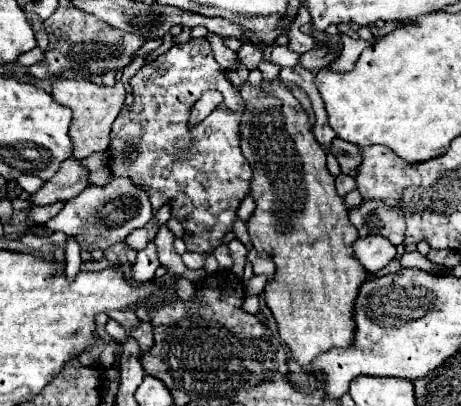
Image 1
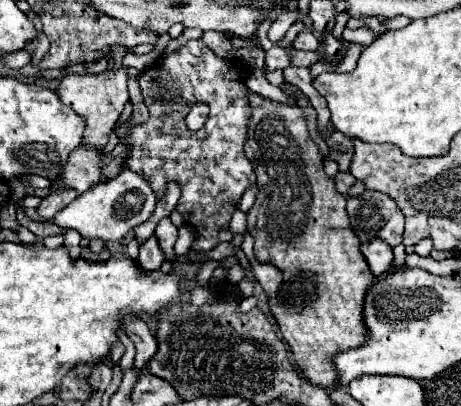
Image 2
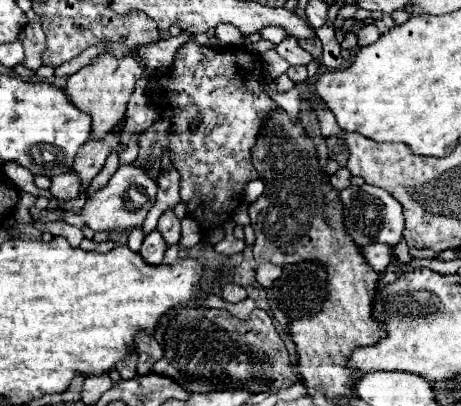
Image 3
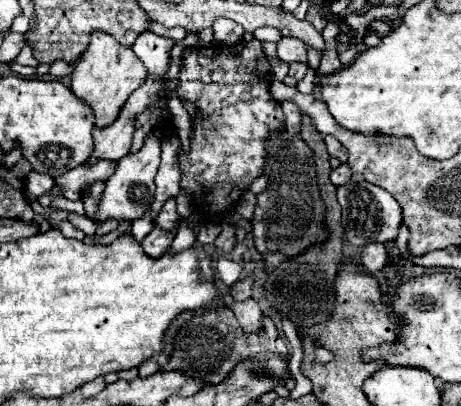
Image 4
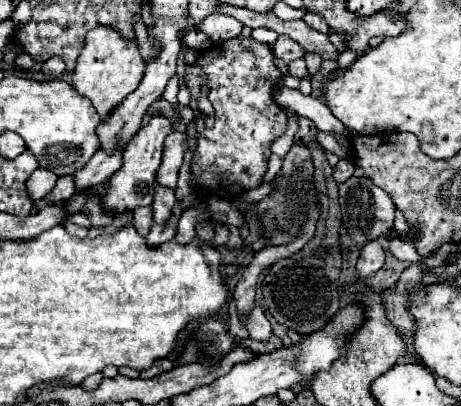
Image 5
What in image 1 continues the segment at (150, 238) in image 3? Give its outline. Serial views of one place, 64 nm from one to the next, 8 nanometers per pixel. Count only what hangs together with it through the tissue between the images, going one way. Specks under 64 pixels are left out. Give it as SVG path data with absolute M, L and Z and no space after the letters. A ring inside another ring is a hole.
M150 242L144 250L138 252L136 256L136 262L132 266L132 278L136 282L144 282L144 280L152 280L156 268L160 266L160 260L158 260L158 252L156 252L156 244Z

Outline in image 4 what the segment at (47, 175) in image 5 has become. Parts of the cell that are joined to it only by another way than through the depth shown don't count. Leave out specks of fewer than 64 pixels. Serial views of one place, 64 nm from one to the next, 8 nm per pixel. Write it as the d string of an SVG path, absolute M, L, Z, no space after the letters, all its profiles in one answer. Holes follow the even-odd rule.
M30 172L28 174L28 182L26 182L26 190L32 198L40 198L42 194L46 194L52 186L54 186L54 178L50 178L48 174L40 174L40 172Z

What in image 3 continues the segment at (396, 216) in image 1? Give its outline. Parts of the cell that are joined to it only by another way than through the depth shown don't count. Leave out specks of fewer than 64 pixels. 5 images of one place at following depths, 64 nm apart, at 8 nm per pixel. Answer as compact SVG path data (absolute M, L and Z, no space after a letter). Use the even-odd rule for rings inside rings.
M364 184L344 188L338 192L338 196L344 206L344 228L358 246L368 246L372 242L396 246L400 242L404 230L404 216L402 216L402 204L396 202L392 194L388 194L378 186Z

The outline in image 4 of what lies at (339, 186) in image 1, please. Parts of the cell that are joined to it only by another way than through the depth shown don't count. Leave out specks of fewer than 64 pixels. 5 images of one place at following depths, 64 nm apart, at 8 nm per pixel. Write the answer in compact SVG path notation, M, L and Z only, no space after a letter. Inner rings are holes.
M340 164L338 168L334 168L334 170L332 170L330 180L332 180L332 184L334 184L334 186L342 186L342 184L346 184L346 182L350 180L350 176L352 176L350 166L348 166L348 164Z

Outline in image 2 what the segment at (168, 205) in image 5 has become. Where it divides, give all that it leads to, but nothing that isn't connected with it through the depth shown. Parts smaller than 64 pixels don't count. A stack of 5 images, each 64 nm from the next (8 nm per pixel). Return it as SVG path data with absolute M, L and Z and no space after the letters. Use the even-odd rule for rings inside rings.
M162 218L156 226L156 236L160 240L160 248L166 258L174 258L174 242L178 238L178 228L172 224L170 218Z

